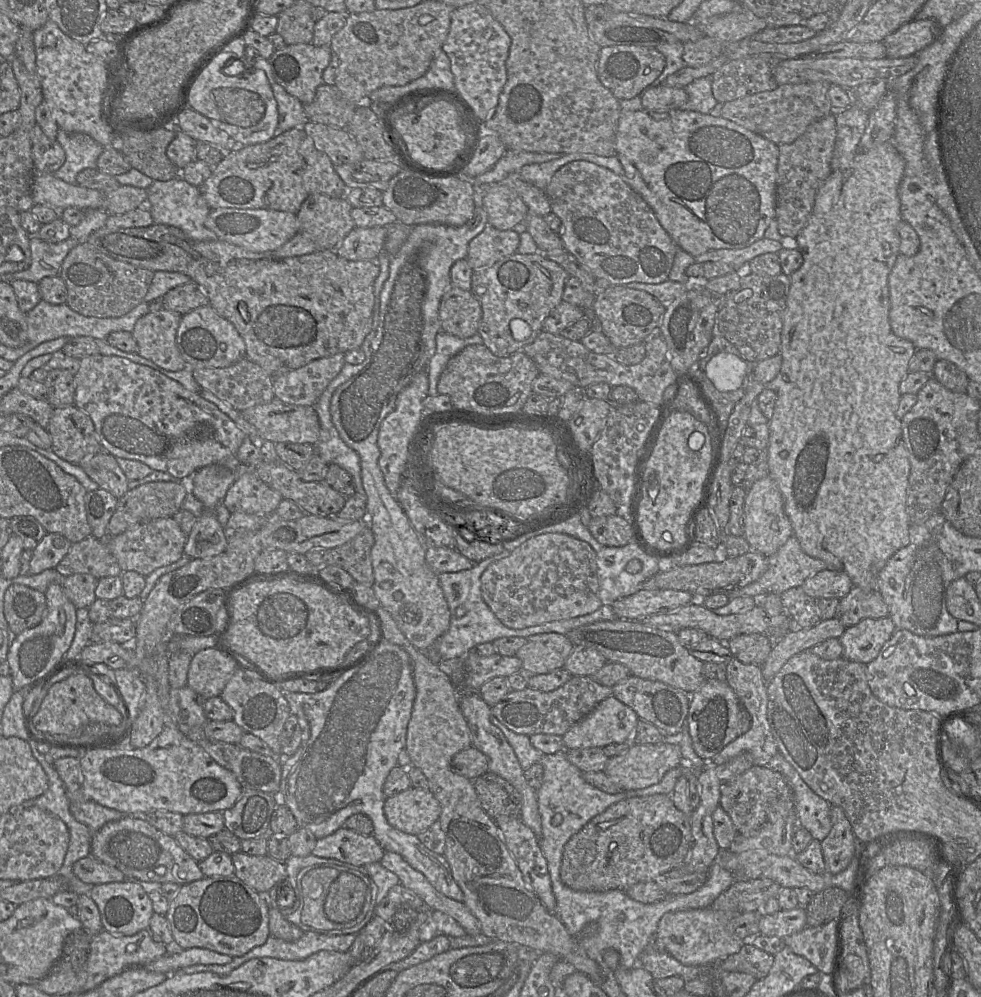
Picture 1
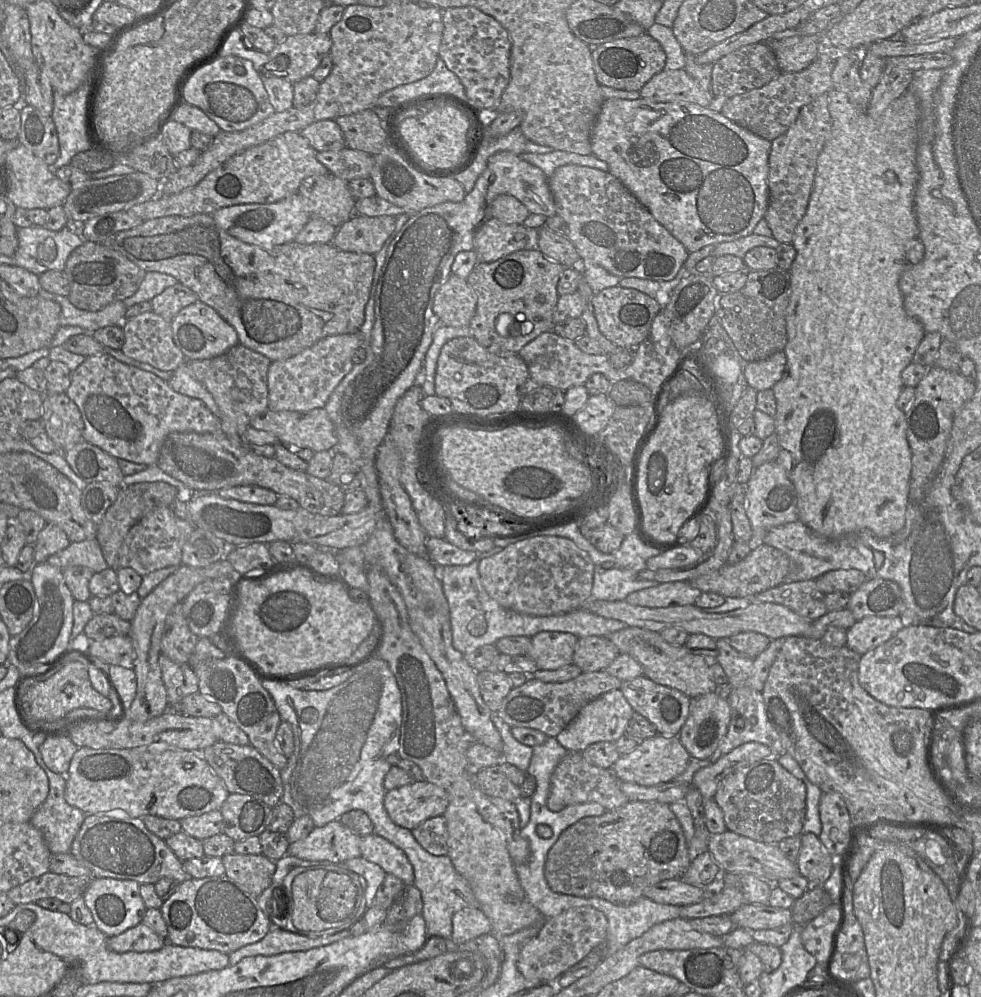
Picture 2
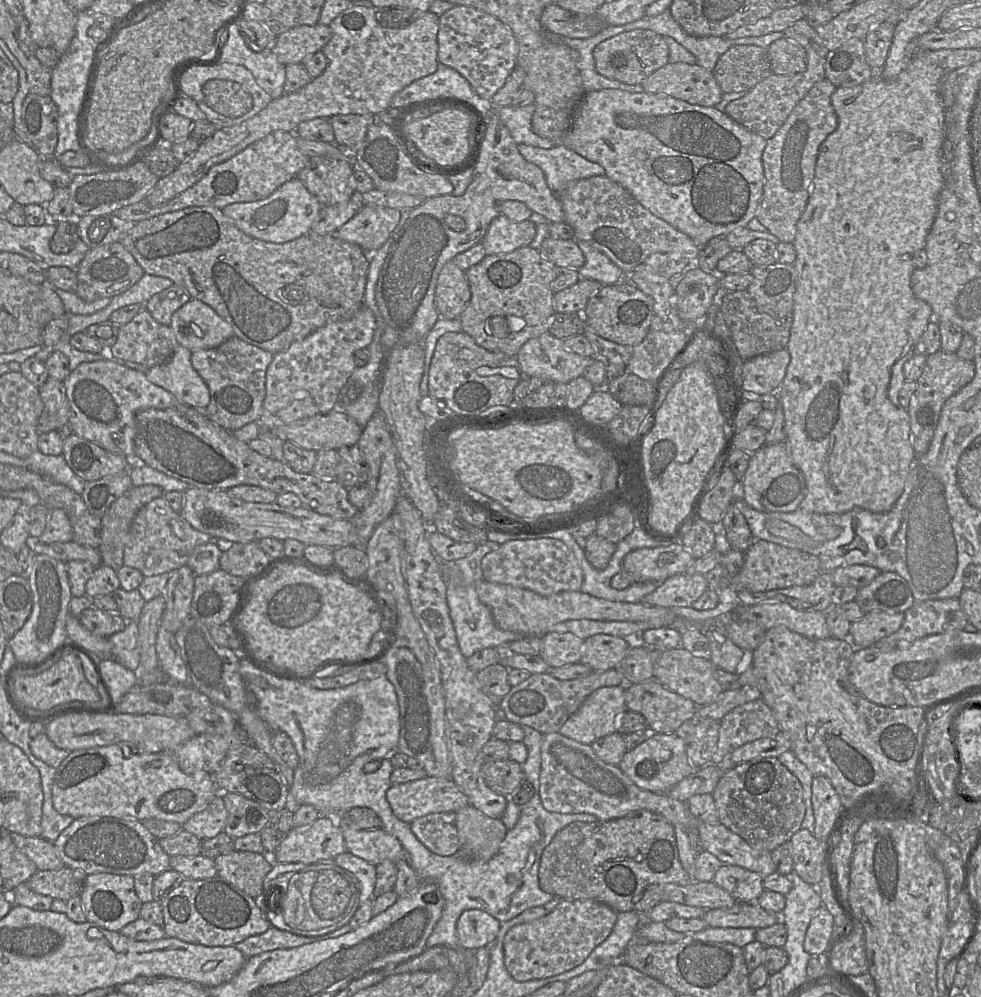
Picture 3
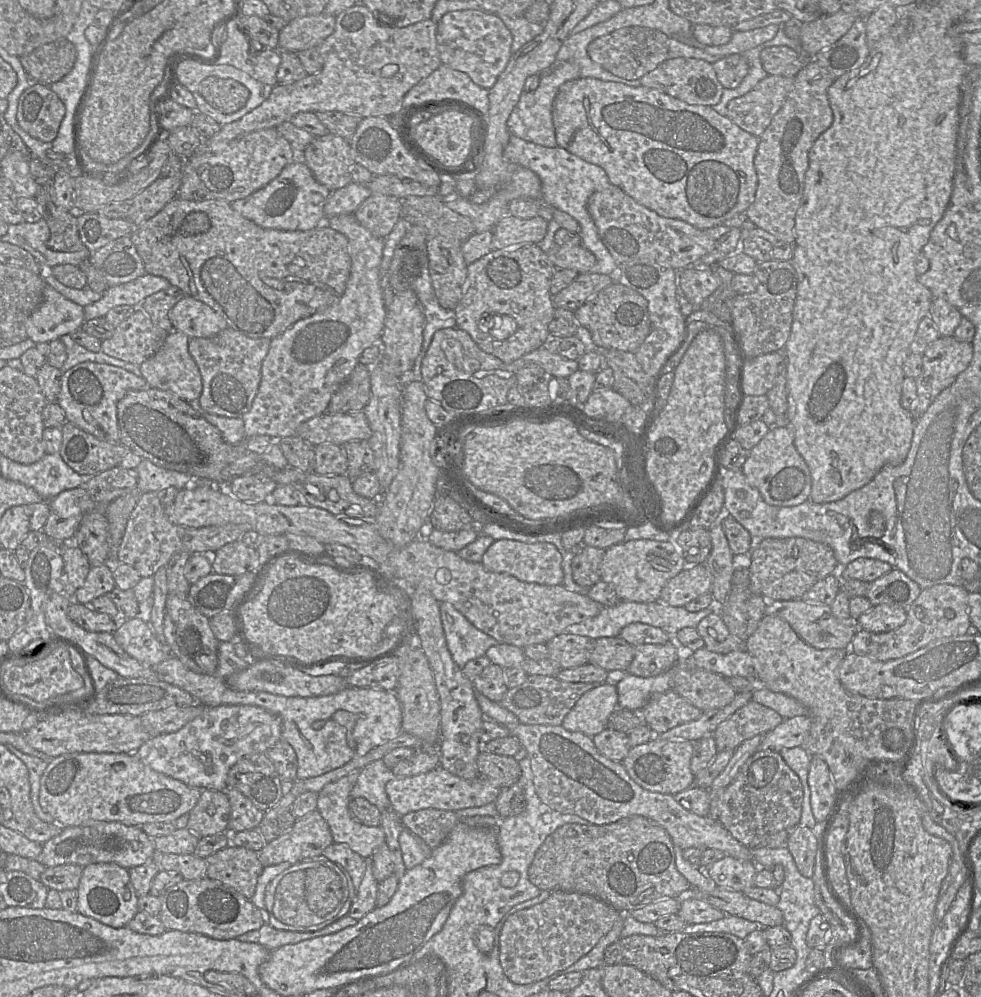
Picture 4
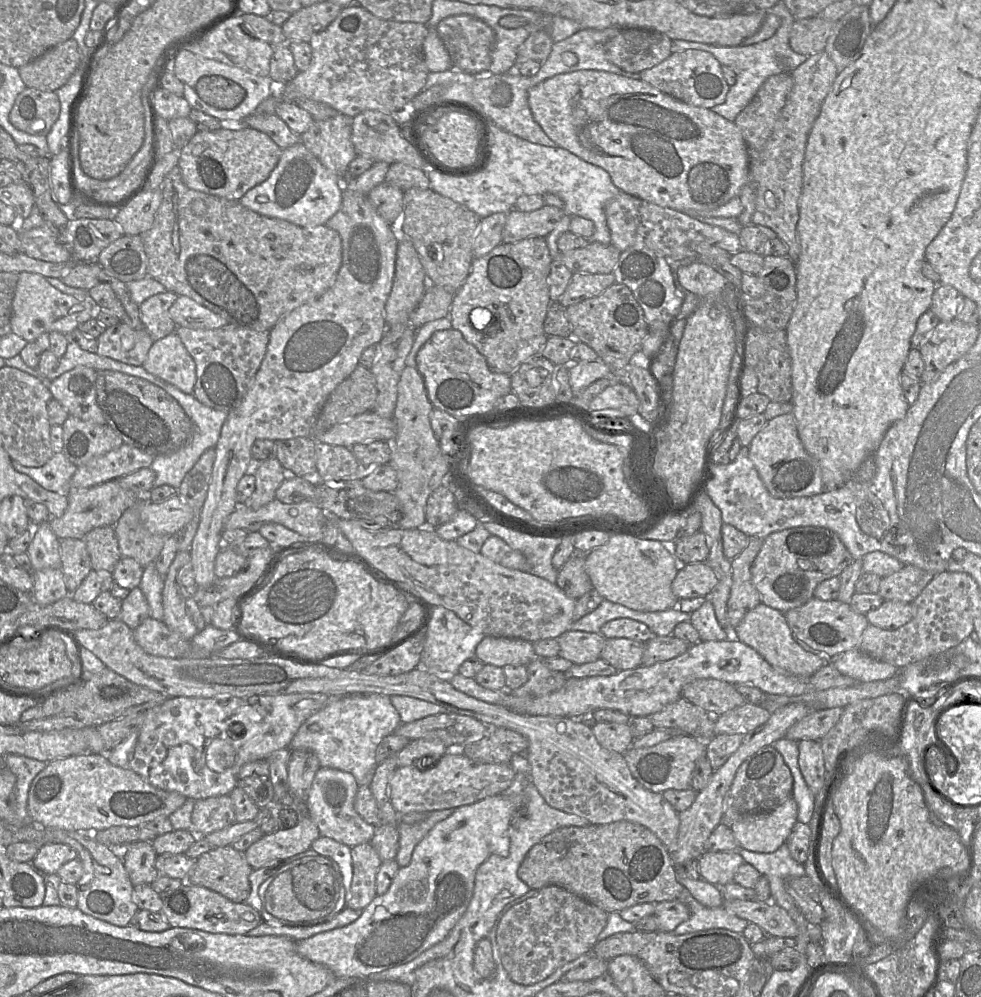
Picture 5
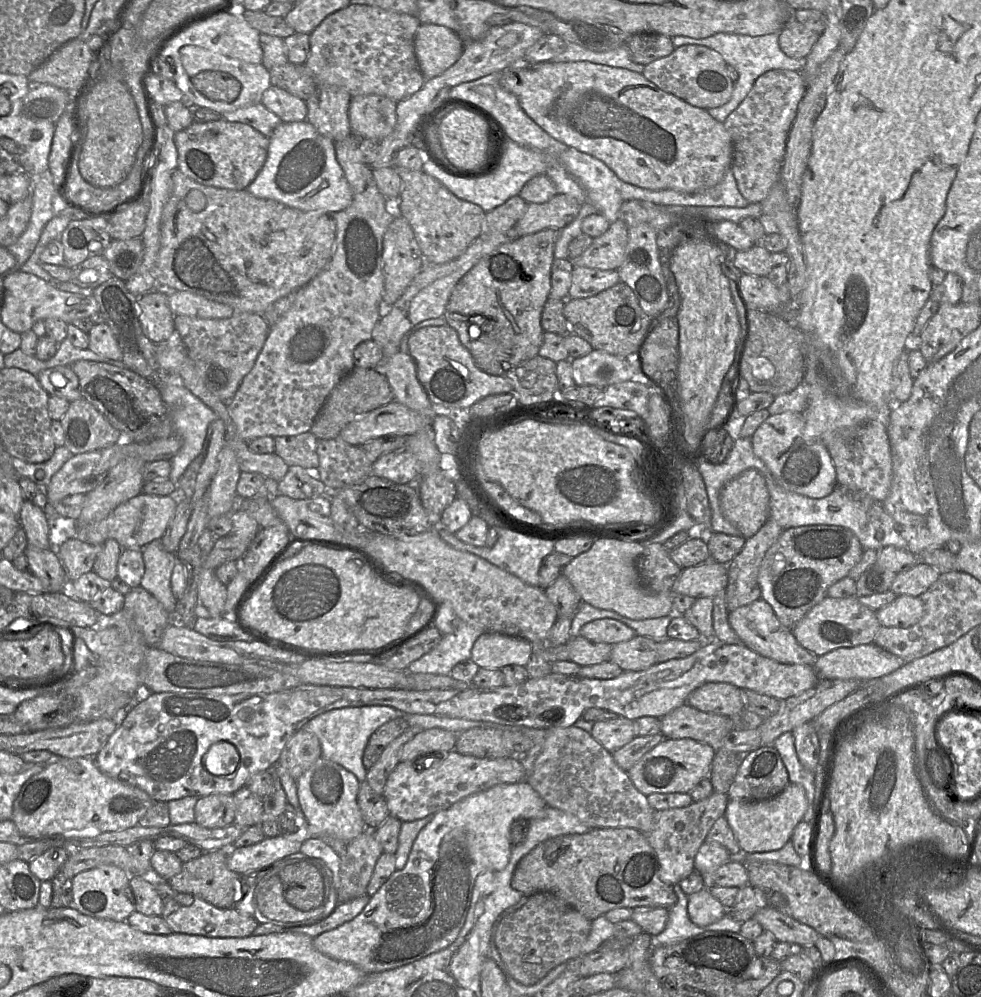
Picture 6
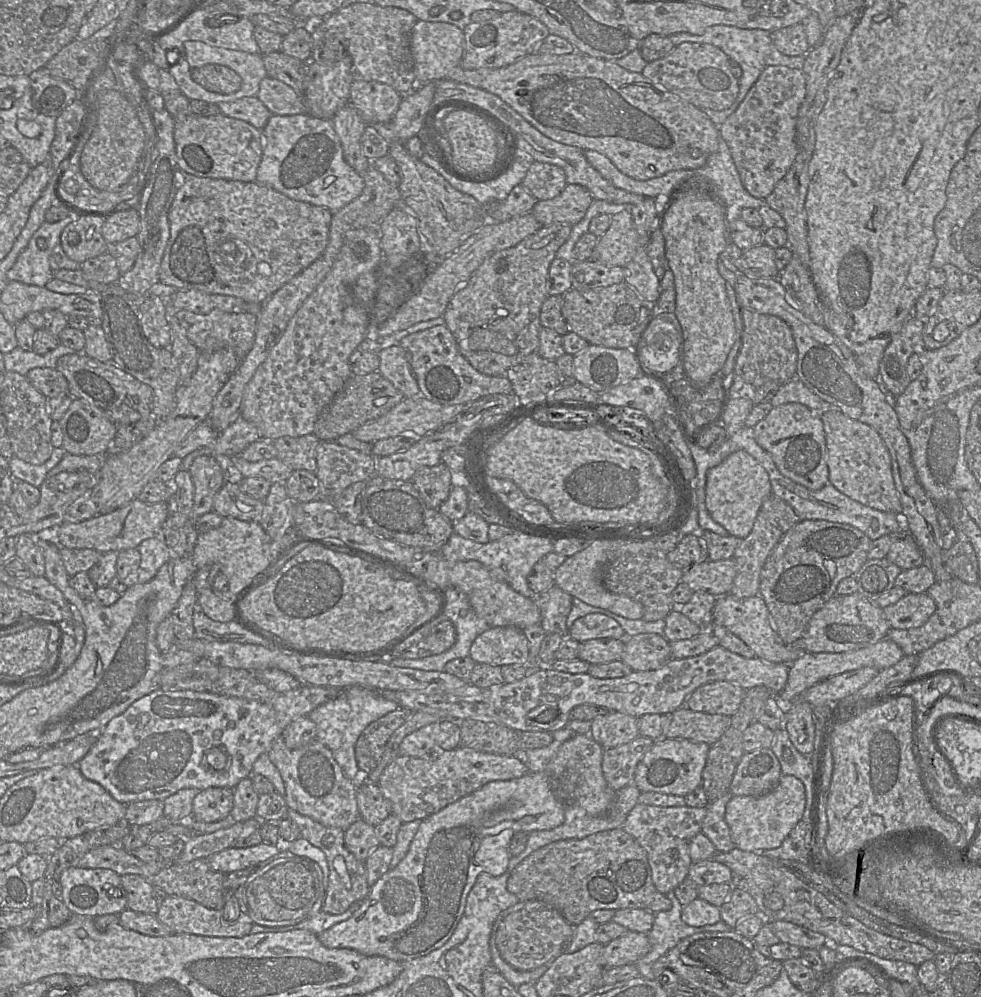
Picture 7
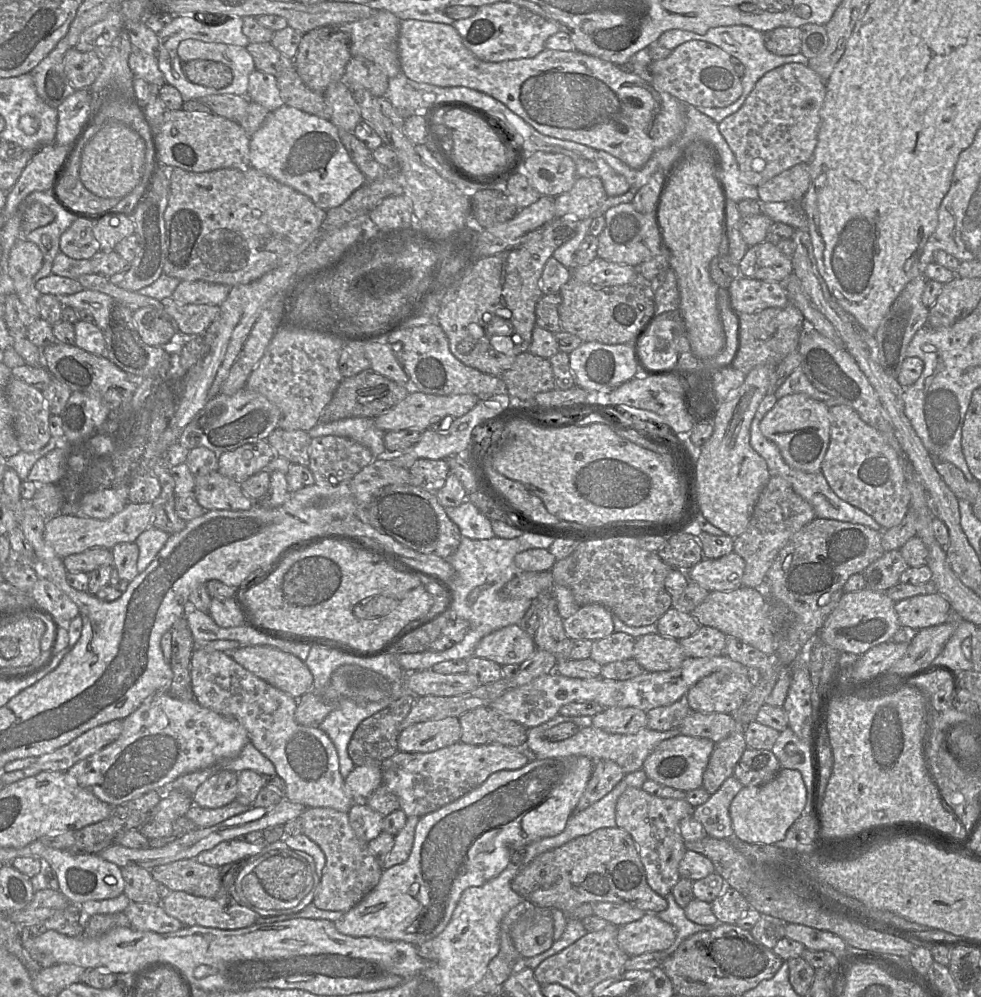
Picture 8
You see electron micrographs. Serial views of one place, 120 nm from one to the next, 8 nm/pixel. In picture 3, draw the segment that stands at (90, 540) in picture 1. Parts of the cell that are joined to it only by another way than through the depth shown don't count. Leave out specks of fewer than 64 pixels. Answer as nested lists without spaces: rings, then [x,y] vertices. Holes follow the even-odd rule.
[[[29,539],[26,543],[36,554],[45,554],[64,563],[80,560],[98,567],[102,564],[99,550],[89,546],[83,546],[74,540],[69,542],[42,543],[39,539]]]

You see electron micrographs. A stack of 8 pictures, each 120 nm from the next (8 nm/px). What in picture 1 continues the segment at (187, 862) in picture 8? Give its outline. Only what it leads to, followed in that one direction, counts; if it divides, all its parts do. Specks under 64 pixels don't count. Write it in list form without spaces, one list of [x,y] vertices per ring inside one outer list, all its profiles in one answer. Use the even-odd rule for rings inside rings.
[[[237,852],[231,855],[234,875],[257,893],[265,896],[270,889],[286,879],[284,862],[266,855],[249,855]]]

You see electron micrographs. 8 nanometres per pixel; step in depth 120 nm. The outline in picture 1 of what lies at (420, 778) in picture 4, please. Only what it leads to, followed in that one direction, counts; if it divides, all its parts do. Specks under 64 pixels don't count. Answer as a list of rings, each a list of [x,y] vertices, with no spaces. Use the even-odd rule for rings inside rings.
[[[410,787],[385,799],[384,814],[392,827],[418,835],[439,819],[441,806],[430,790]]]

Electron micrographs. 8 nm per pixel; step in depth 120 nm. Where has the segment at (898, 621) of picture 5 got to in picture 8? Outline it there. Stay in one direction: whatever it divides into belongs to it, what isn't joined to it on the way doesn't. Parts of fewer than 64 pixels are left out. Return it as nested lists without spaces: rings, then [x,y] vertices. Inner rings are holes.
[[[937,591],[902,599],[895,602],[894,608],[900,626],[909,630],[942,624],[952,613],[948,600]]]

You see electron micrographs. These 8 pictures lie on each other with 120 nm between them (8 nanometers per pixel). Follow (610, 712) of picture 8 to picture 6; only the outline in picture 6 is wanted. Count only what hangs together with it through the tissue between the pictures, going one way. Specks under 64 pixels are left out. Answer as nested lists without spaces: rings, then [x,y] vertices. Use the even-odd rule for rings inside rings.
[[[623,717],[595,722],[591,735],[610,753],[623,747],[637,736],[633,721]]]

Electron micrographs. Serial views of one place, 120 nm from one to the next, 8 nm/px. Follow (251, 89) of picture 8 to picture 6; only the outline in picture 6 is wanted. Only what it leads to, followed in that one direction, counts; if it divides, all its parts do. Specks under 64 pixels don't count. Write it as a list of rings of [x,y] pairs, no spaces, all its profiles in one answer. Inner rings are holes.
[[[273,85],[263,92],[261,104],[284,123],[307,119],[308,111],[305,101]]]

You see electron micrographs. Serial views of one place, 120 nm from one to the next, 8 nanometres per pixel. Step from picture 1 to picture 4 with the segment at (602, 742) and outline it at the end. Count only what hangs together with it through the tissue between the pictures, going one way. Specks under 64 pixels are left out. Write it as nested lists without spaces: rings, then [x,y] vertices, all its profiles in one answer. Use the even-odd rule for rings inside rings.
[[[615,682],[600,683],[578,699],[561,725],[566,730],[593,737],[607,728],[609,717],[617,709]]]

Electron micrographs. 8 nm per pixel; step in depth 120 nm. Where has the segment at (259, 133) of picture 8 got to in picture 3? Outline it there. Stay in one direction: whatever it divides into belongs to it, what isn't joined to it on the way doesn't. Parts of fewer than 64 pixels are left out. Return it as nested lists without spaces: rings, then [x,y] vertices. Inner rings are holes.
[[[295,177],[262,200],[232,203],[222,211],[245,234],[266,242],[285,243],[310,233],[321,208],[319,200]]]

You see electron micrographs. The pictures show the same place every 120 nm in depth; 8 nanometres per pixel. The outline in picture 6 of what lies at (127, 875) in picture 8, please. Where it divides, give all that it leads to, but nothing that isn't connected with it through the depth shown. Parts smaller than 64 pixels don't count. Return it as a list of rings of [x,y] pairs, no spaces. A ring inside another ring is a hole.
[[[148,875],[130,876],[129,885],[134,898],[135,910],[148,916],[161,916],[164,902],[155,889],[155,878]]]

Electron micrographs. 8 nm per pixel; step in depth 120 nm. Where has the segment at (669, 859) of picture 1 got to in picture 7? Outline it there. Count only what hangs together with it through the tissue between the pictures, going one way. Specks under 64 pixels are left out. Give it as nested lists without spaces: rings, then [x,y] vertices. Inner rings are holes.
[[[622,827],[594,833],[581,839],[549,843],[528,855],[511,872],[507,889],[520,901],[539,900],[557,909],[568,923],[576,926],[599,909],[645,909],[652,913],[671,909],[672,902],[653,884],[647,853]]]

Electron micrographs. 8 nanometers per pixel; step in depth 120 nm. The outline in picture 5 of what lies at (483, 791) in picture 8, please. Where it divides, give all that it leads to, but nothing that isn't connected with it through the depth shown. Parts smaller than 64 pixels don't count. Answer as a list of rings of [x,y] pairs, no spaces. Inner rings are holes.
[[[498,794],[458,807],[429,831],[413,851],[410,863],[398,870],[388,891],[377,895],[356,921],[296,942],[296,951],[311,962],[326,966],[337,978],[371,978],[374,974],[414,960],[444,940],[463,916],[473,895],[478,867],[491,855],[508,856],[510,819],[514,811],[524,805],[524,794]]]

